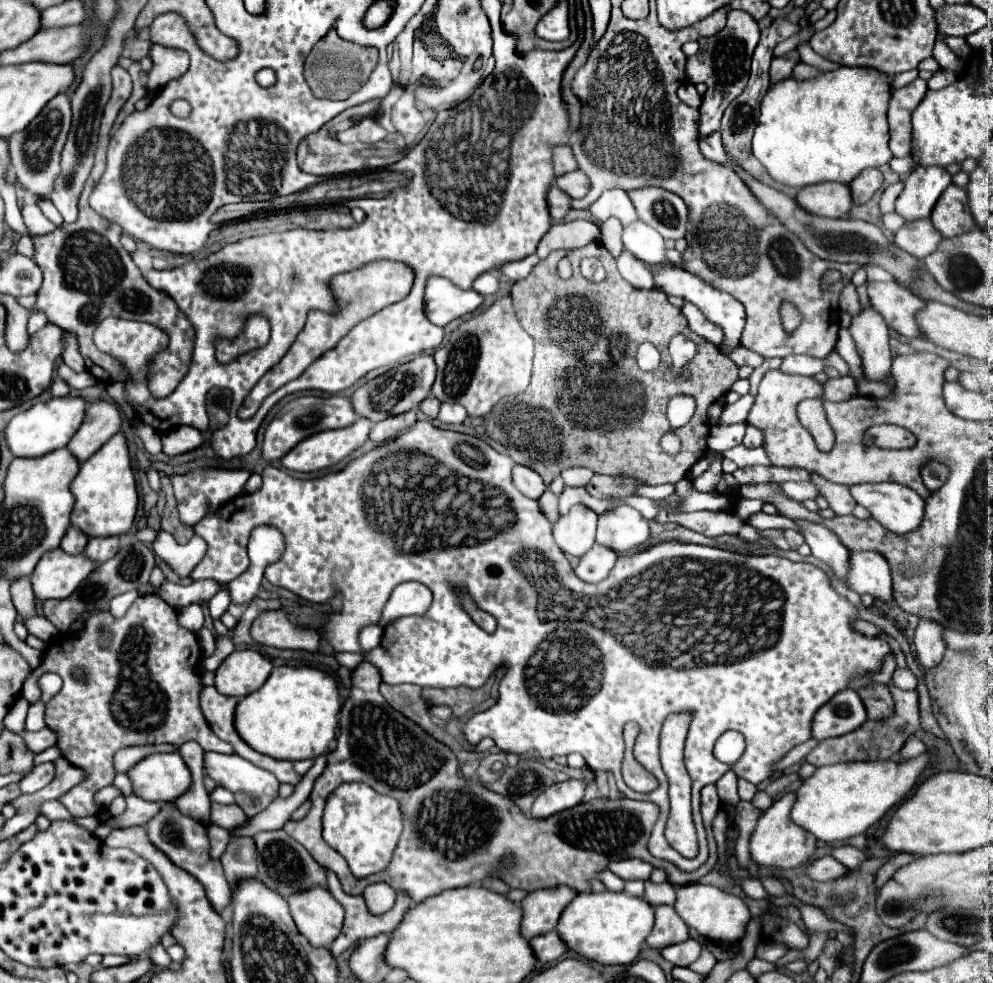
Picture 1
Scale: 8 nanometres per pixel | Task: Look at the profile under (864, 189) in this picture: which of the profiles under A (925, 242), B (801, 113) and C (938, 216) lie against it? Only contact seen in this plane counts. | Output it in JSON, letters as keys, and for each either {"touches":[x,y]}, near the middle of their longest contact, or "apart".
{"A":"apart","B":{"touches":[864,170]},"C":"apart"}

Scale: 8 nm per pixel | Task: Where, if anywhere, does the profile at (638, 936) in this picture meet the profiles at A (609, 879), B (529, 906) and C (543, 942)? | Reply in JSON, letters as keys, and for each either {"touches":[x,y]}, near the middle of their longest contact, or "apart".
{"A":{"touches":[614,891]},"B":{"touches":[563,910]},"C":{"touches":[561,939]}}

